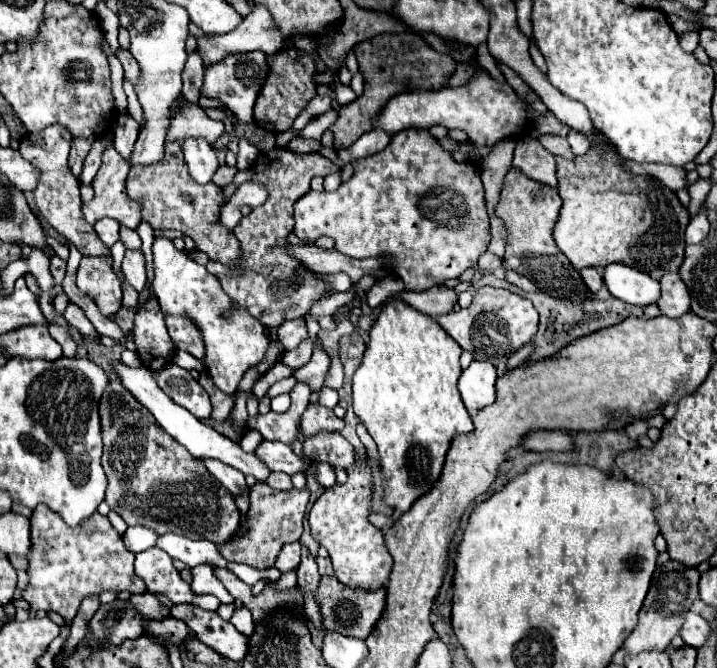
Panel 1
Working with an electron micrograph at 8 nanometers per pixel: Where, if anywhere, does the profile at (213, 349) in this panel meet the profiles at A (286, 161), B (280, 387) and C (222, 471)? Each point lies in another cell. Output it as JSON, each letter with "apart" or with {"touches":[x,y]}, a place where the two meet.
{"A":{"touches":[234,299]},"B":"apart","C":"apart"}

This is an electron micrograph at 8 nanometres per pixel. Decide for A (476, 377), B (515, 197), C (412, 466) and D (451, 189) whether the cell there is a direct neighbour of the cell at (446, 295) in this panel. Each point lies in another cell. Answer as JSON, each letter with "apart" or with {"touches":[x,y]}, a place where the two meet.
{"A":"apart","B":"apart","C":{"touches":[414,308]},"D":{"touches":[424,289]}}

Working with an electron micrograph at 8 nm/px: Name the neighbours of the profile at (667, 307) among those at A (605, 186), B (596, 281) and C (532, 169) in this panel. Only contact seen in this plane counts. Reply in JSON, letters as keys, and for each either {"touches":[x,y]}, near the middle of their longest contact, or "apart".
{"A":{"touches":[668,272]},"B":"apart","C":"apart"}

